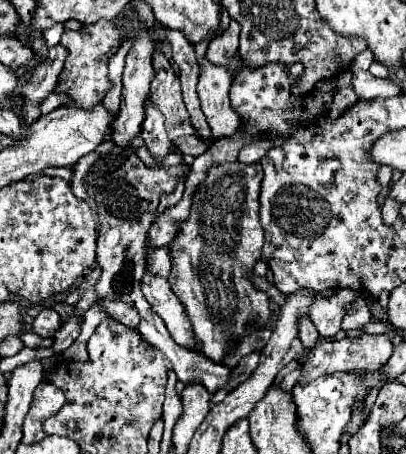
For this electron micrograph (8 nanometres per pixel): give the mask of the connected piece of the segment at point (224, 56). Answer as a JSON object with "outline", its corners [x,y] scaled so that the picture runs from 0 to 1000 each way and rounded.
{"outline":[[[569,44],[564,62],[534,79],[530,88],[520,88],[515,106],[510,106],[510,128],[530,141],[549,141],[549,145],[564,145],[574,137],[574,128],[584,123],[584,88],[589,88],[589,70],[594,70],[594,57]]]}

